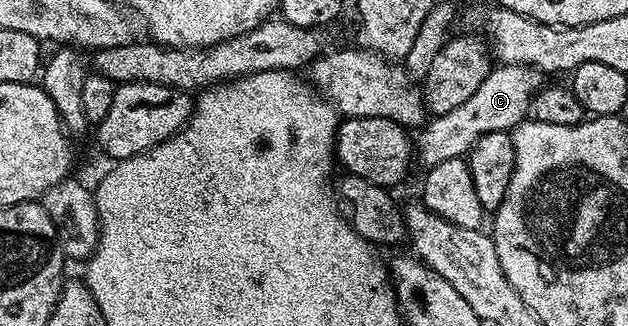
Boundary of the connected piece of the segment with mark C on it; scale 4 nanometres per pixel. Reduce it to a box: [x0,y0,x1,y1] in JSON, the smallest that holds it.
[415,65,543,167]

